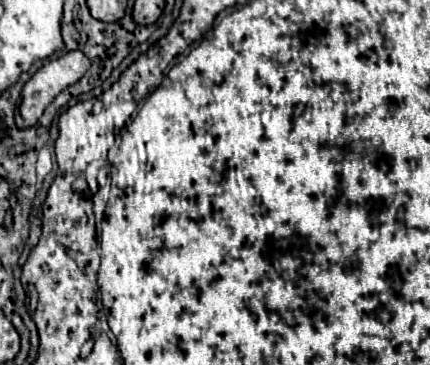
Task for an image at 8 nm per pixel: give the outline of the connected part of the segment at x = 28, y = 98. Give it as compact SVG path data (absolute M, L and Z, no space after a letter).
M82 50L66 52L64 56L46 62L46 64L24 84L24 88L22 88L22 98L20 98L20 104L18 104L18 118L16 118L18 128L34 126L34 124L38 122L38 118L42 116L42 112L50 106L50 102L52 102L62 90L66 90L68 86L76 84L76 82L86 74L88 68L90 68L90 60L88 60L88 56L86 56Z

